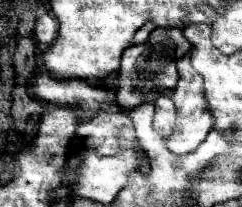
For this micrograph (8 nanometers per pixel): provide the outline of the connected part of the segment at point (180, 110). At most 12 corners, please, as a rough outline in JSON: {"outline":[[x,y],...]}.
{"outline":[[177,60],[173,154],[195,152],[213,128],[201,74]]}

